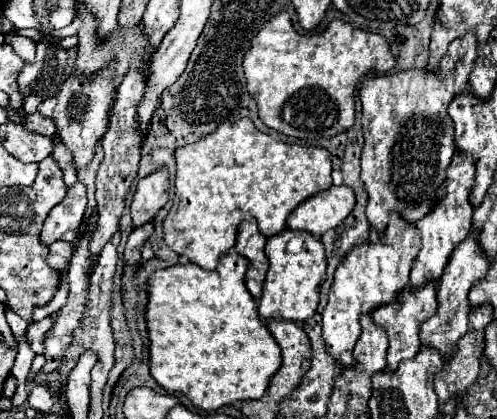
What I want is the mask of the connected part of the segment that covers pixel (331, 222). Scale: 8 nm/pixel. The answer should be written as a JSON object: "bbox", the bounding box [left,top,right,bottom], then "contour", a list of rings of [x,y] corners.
{"bbox":[287,184,355,238],"contour":[[[341,184],[331,186],[323,194],[315,194],[299,204],[287,218],[287,228],[311,232],[321,238],[327,230],[337,228],[355,206],[355,192]]]}

